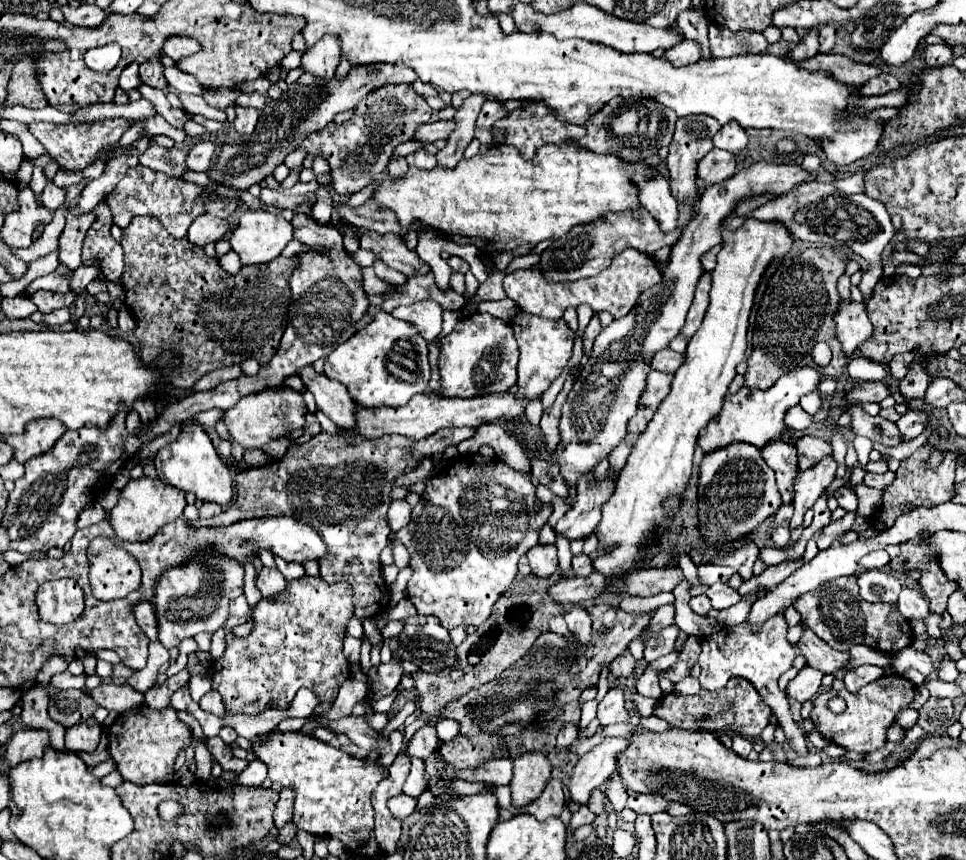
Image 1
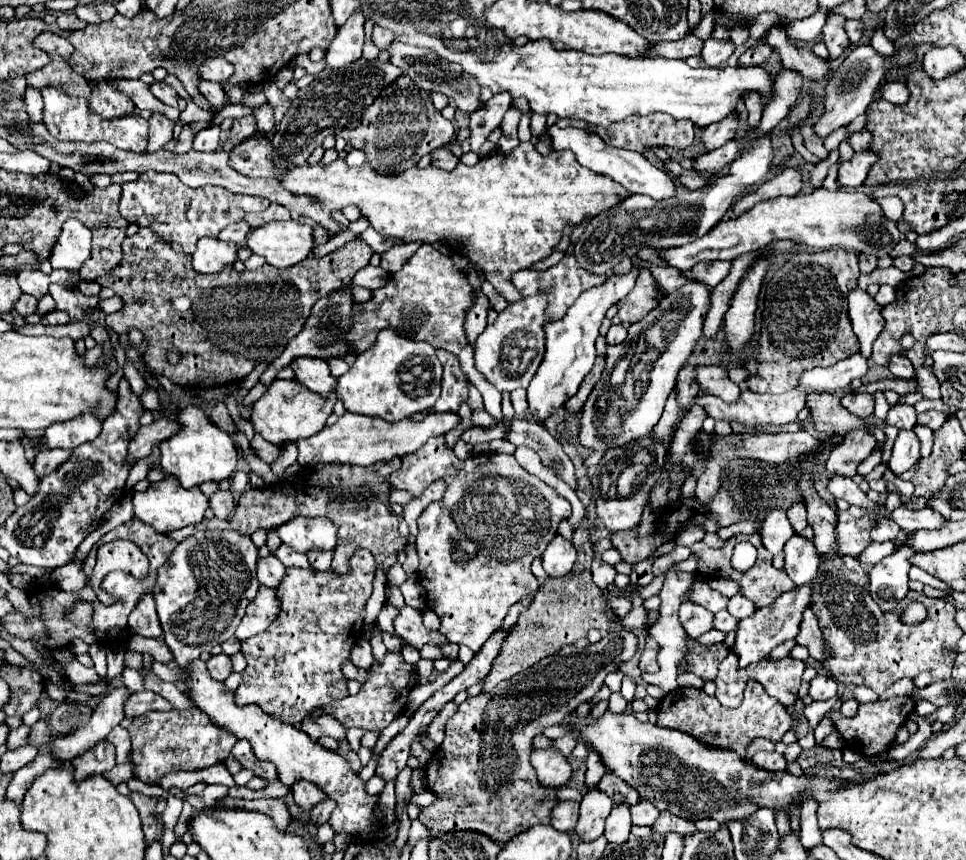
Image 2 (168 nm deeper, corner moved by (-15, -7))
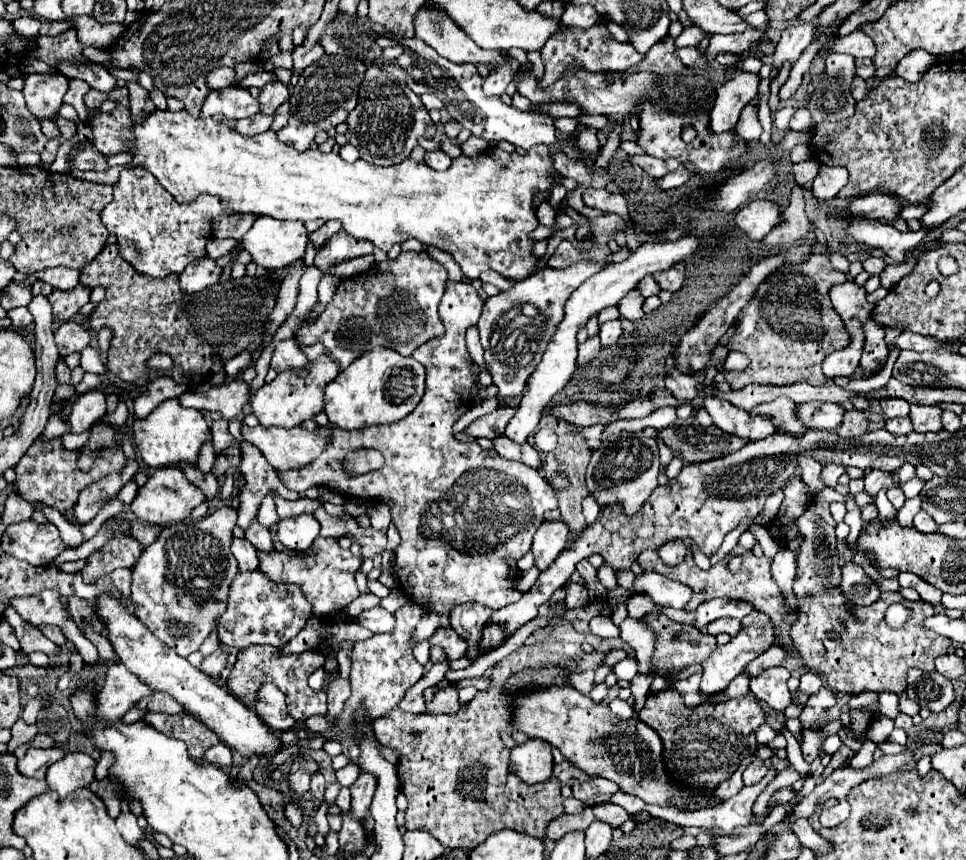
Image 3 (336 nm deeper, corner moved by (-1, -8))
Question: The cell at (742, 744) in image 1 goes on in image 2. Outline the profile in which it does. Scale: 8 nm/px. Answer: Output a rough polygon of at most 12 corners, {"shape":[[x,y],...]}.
{"shape":[[758,751],[750,759],[766,771],[784,771],[780,753]]}

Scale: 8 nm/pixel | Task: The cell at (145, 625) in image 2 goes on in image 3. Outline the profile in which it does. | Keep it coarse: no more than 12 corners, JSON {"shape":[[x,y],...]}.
{"shape":[[114,570],[112,582],[122,592],[120,604],[130,598],[130,570]]}

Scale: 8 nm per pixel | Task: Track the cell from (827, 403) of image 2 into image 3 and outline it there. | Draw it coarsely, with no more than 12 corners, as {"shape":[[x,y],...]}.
{"shape":[[778,398],[752,412],[772,416],[778,432],[800,436],[806,424],[796,404]]}

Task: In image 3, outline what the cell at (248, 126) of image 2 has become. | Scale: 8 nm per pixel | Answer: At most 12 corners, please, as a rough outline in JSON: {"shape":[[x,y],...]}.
{"shape":[[254,114],[236,120],[234,130],[242,136],[266,132],[272,116]]}

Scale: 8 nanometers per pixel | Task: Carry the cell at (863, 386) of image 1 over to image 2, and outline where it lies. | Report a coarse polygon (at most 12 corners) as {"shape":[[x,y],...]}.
{"shape":[[842,395],[840,405],[866,419],[874,413],[872,395]]}

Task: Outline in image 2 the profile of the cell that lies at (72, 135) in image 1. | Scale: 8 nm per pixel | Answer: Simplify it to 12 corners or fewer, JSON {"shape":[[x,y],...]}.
{"shape":[[40,89],[44,123],[64,141],[108,141],[144,153],[148,121],[102,119],[88,99]]}

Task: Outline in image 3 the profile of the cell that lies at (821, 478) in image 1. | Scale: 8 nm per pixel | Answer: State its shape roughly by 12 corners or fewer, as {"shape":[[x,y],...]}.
{"shape":[[860,410],[844,414],[836,432],[858,438],[868,428],[868,418]]}

